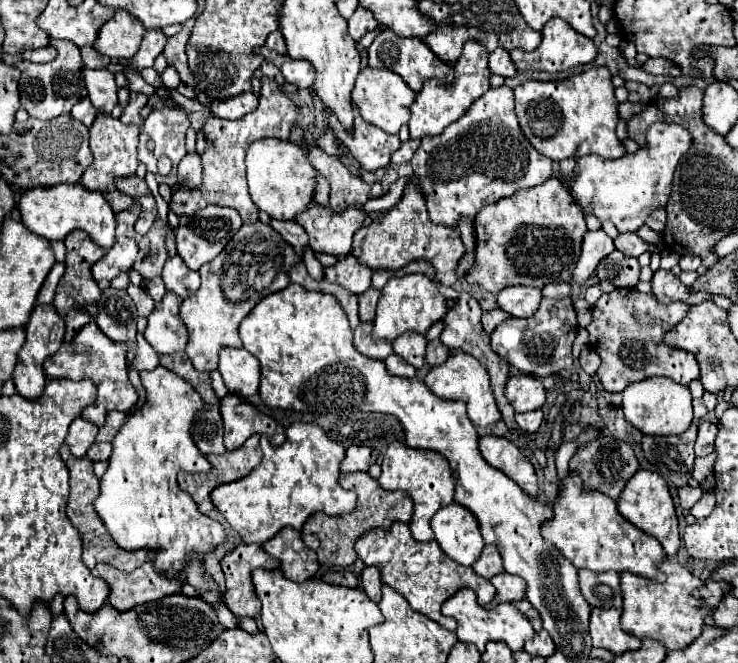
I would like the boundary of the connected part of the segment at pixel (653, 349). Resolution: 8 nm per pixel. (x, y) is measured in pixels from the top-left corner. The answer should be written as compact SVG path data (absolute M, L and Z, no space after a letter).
M634 287L614 289L612 293L602 295L592 307L592 323L586 327L590 335L590 347L600 355L602 363L596 371L596 377L610 393L622 393L626 385L664 375L674 379L680 385L688 385L692 379L698 379L696 357L688 351L674 349L664 345L662 335L682 321L688 305L670 303L662 305L652 293L640 293Z

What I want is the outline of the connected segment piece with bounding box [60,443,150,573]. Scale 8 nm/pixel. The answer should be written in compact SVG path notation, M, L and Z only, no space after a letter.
M66 443L60 447L60 455L62 455L62 461L66 463L66 467L70 471L70 499L68 499L66 515L82 535L84 563L90 569L94 569L98 563L108 563L108 565L114 565L120 571L126 571L126 573L138 569L148 559L150 553L146 553L146 549L136 549L134 553L130 553L130 551L124 551L120 545L114 545L112 537L106 533L106 527L102 525L102 519L94 513L92 505L94 505L94 497L98 497L98 493L100 493L100 479L92 471L92 461L86 459L86 457L74 457Z

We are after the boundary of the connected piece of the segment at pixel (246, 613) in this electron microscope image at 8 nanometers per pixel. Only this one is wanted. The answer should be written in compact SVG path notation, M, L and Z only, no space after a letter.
M240 543L224 555L222 571L226 575L226 607L238 617L258 617L260 601L252 585L252 569L278 569L278 561L270 557L260 545Z

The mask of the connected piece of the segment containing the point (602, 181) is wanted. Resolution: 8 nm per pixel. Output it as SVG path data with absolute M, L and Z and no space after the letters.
M676 123L650 125L646 139L648 145L634 155L626 153L624 157L610 161L598 155L578 159L578 177L572 183L578 203L592 211L600 221L612 221L620 233L636 231L654 209L668 203L674 169L692 141L690 133Z

